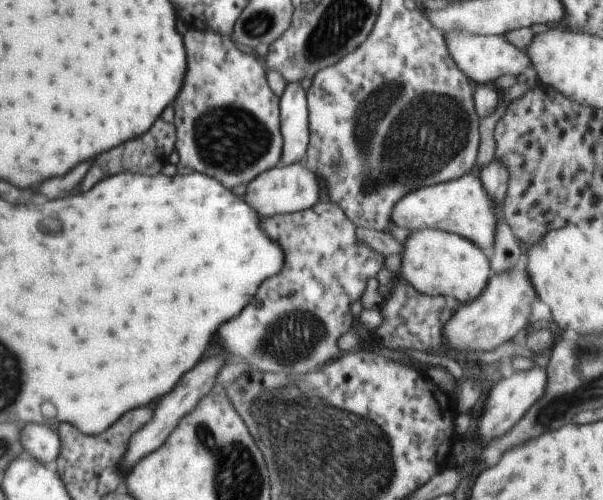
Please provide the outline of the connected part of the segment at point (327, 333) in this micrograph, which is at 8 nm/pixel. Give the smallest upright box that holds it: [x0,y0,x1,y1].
[215,201,385,378]

